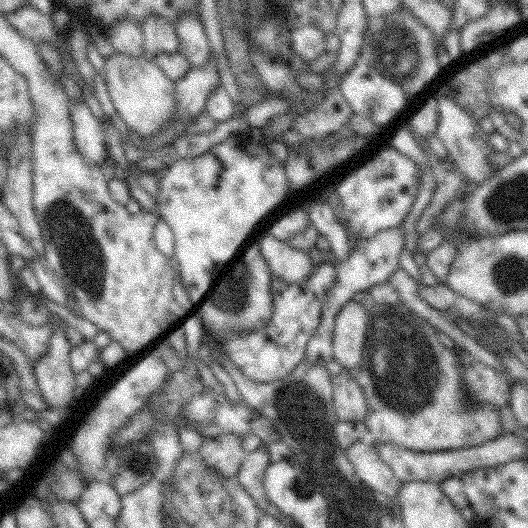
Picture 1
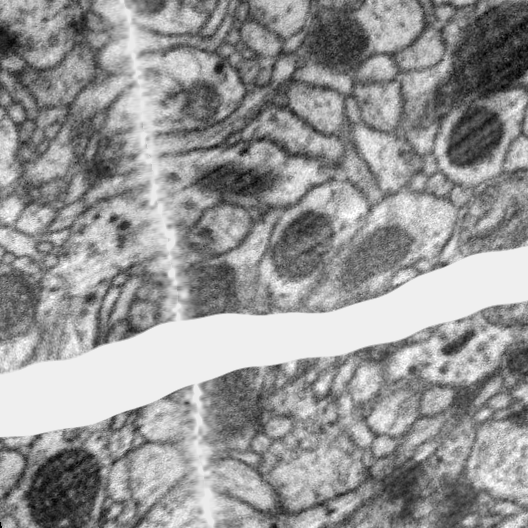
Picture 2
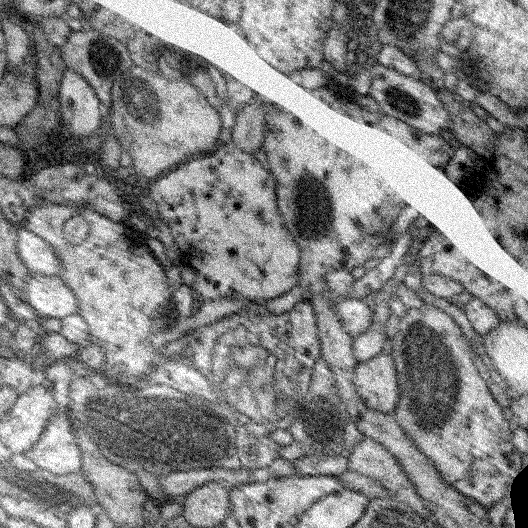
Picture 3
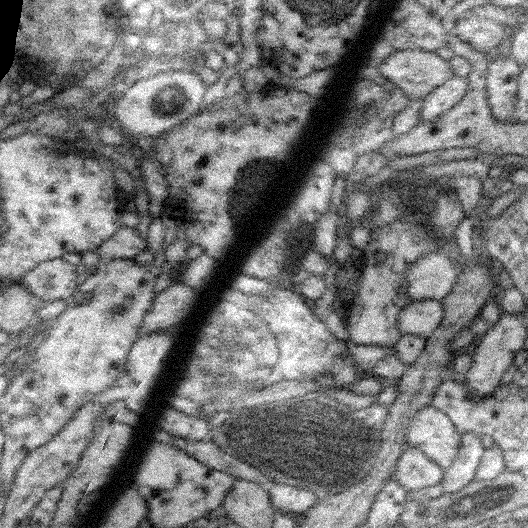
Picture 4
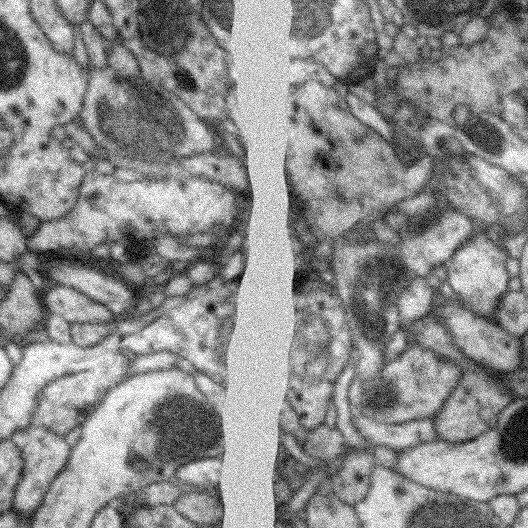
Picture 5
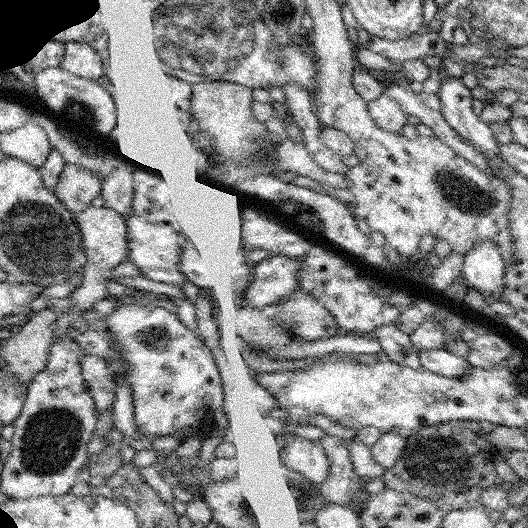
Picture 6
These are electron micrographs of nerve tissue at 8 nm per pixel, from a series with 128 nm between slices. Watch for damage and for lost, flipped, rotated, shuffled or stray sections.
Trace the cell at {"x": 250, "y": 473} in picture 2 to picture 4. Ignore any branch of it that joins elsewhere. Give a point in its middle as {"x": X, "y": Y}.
{"x": 451, "y": 92}

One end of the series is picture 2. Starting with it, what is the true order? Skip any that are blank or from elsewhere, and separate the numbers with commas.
2, 6, 1, 3, 4, 5

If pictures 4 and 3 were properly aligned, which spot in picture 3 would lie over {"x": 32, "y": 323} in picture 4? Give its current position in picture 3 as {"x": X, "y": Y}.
{"x": 503, "y": 368}

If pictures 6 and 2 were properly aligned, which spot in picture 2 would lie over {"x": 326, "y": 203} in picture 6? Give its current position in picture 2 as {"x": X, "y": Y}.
{"x": 308, "y": 293}

